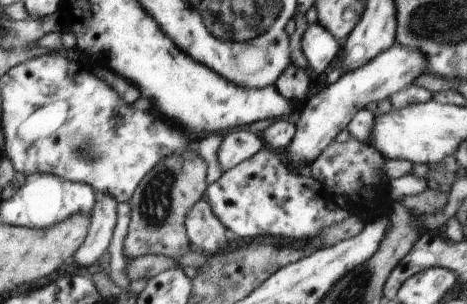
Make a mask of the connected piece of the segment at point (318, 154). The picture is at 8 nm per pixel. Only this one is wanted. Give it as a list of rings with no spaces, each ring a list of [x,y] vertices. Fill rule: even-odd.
[[[397,42],[372,61],[368,61],[366,65],[362,65],[360,69],[342,74],[338,81],[329,84],[320,93],[304,102],[306,107],[298,123],[295,123],[295,135],[288,147],[281,152],[286,169],[297,173],[300,167],[311,167],[320,163],[323,151],[334,141],[336,135],[346,128],[360,109],[366,108],[372,101],[390,99],[394,93],[416,83],[424,74],[426,74],[426,57],[418,49]]]

